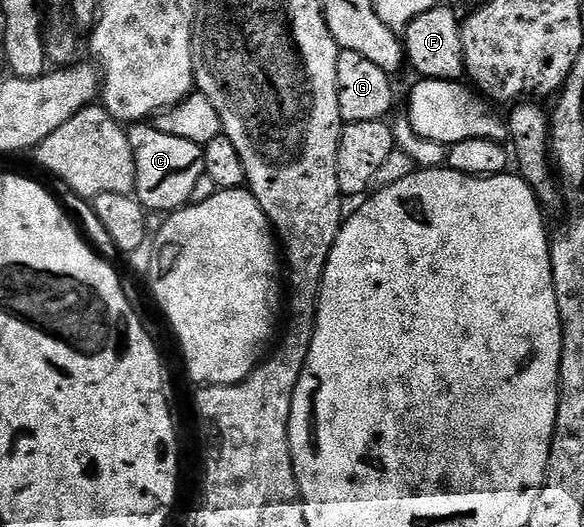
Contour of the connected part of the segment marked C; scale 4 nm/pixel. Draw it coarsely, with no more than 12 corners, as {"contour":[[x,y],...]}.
{"contour":[[148,122],[128,128],[135,198],[186,206],[205,175],[202,144]]}

